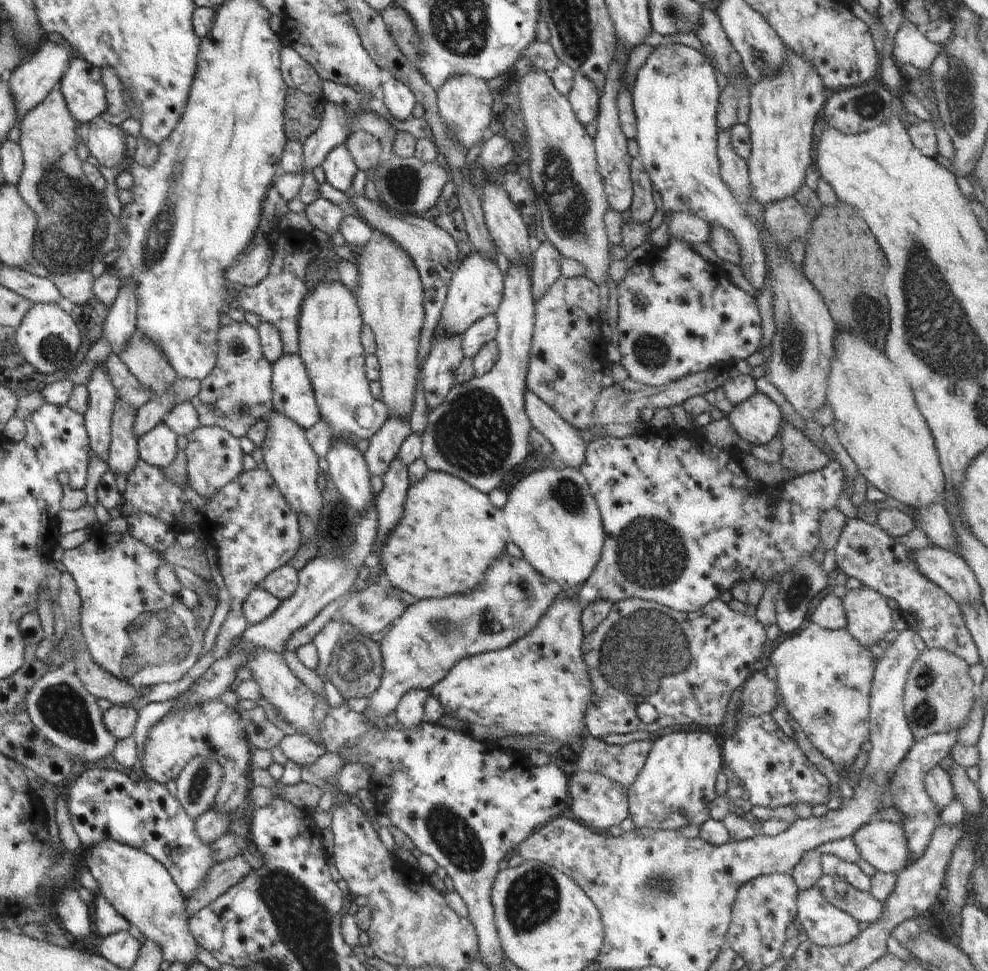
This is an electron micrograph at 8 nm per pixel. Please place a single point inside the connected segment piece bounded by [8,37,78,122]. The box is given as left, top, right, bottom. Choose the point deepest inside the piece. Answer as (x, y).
(33, 79)

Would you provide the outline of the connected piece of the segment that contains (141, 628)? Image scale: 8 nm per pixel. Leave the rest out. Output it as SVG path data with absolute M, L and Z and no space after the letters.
M103 529L93 531L82 546L64 551L61 558L66 572L72 575L77 586L81 600L79 629L90 656L106 672L133 687L176 682L202 656L205 631L195 622L195 614L180 601L178 594L169 595L155 579L162 560L162 554L136 540L130 533L108 533Z

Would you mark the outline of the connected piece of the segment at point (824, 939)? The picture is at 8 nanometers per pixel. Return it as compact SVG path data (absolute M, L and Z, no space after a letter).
M799 892L796 916L802 935L818 946L845 945L861 933L858 921L834 908L820 892Z

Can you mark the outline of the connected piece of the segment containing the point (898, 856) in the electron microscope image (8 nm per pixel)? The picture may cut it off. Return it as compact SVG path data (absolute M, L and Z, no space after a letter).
M874 820L850 837L860 856L877 871L901 871L909 862L907 838L898 823Z

